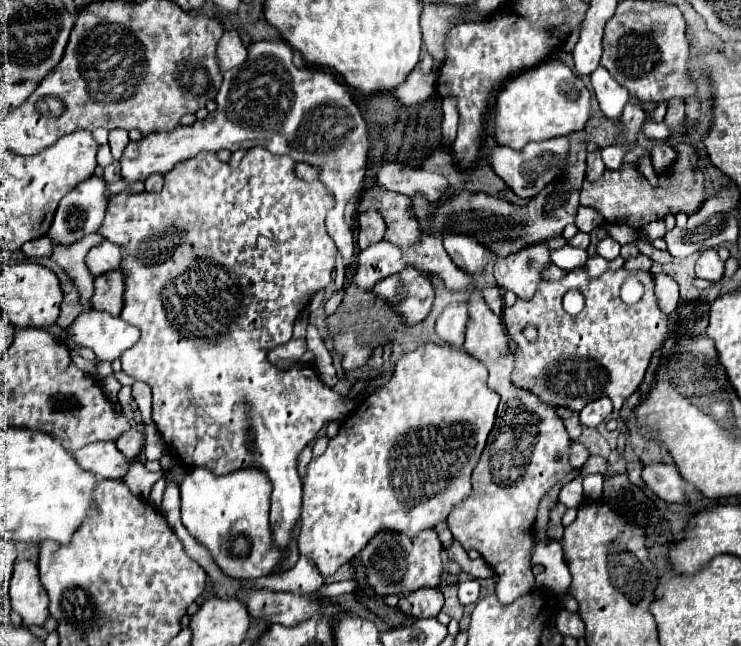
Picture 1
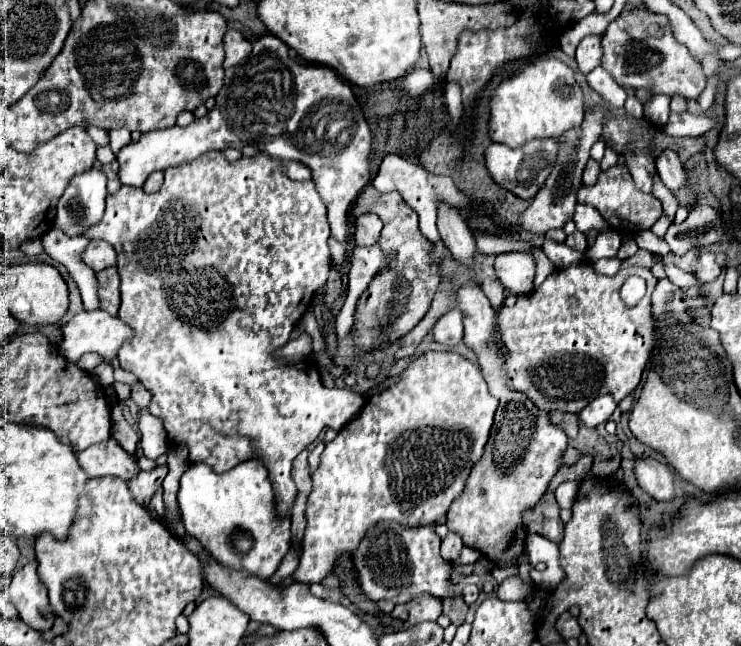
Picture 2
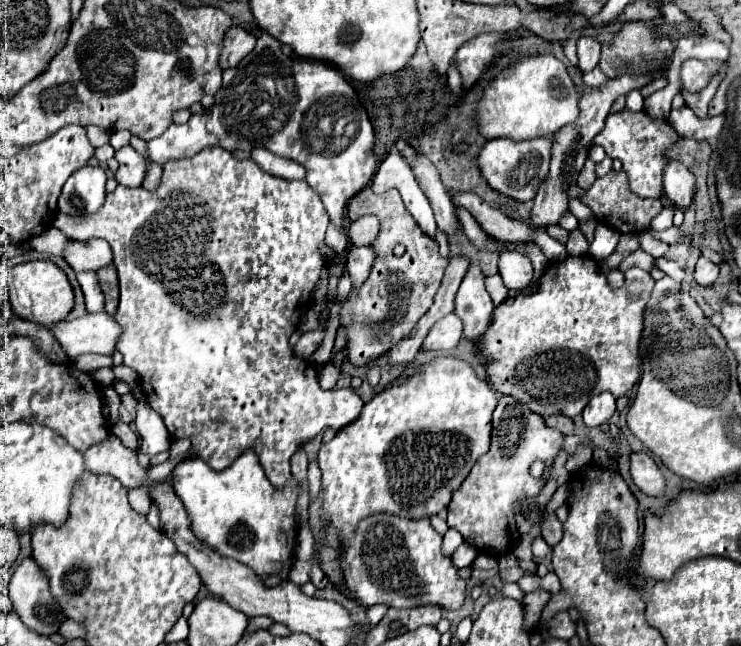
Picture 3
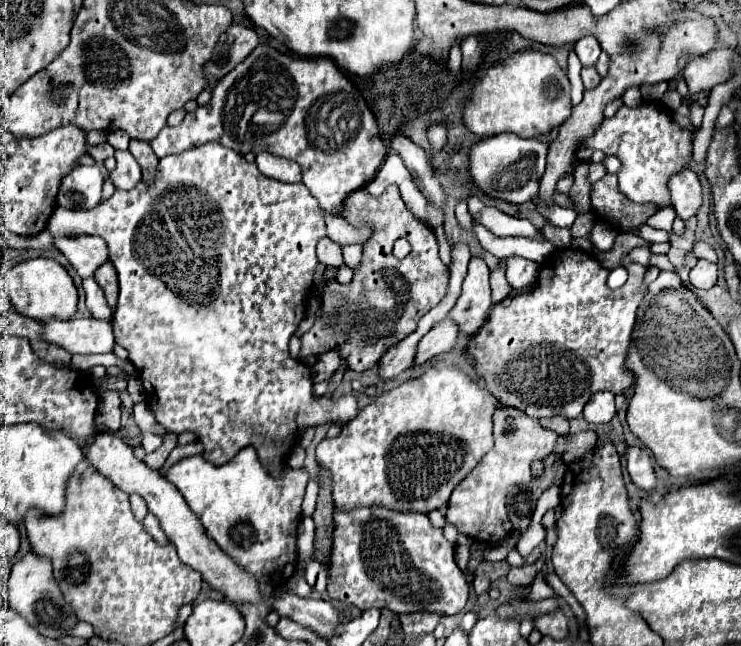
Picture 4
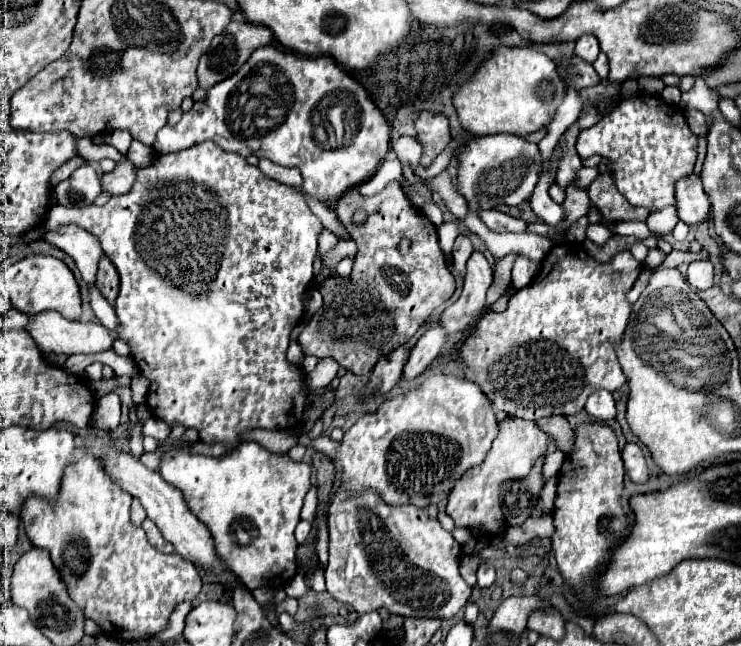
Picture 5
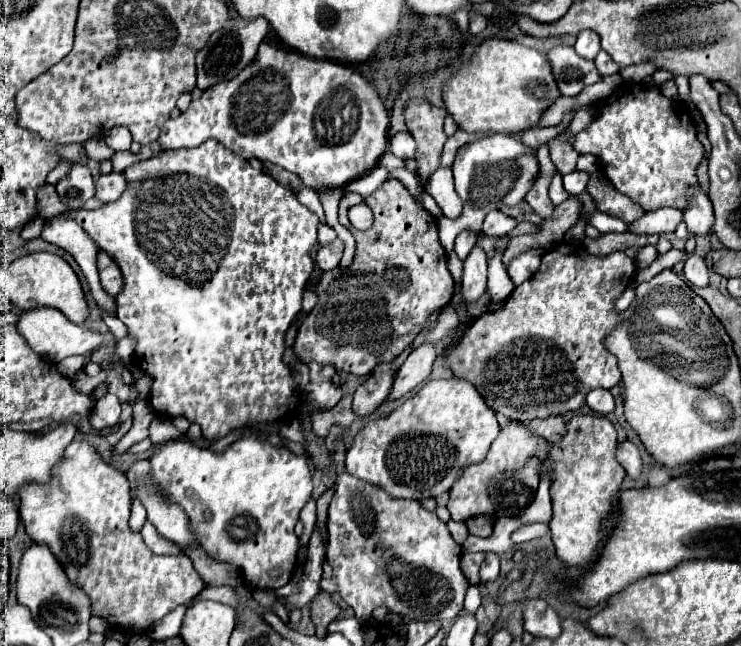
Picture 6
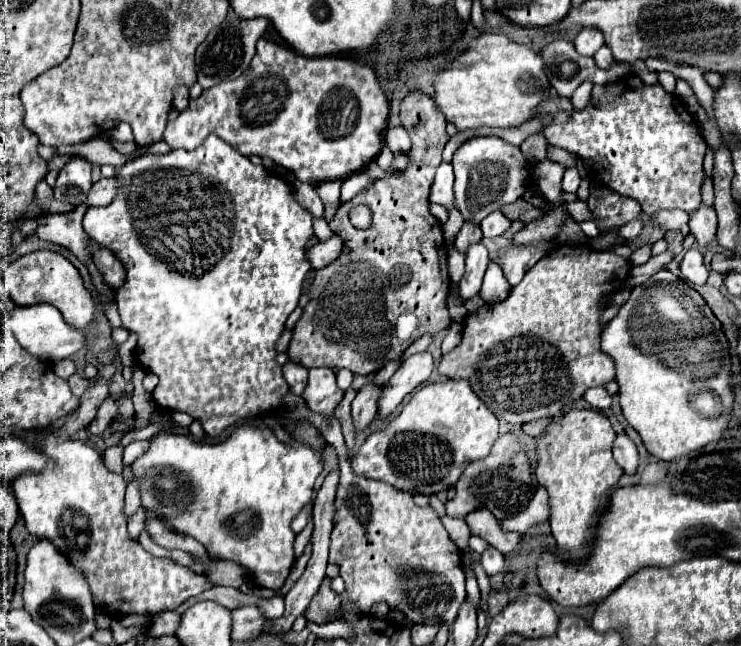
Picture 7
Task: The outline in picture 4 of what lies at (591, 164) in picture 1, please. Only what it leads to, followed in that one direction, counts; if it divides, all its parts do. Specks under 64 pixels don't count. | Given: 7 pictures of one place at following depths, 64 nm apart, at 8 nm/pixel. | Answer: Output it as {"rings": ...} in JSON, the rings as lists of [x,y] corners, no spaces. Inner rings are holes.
{"rings":[[[580,162],[578,168],[576,168],[576,174],[574,174],[574,186],[570,190],[570,198],[574,200],[576,206],[580,206],[584,212],[590,212],[590,186],[592,182],[588,180],[588,168],[590,168],[590,162]]]}

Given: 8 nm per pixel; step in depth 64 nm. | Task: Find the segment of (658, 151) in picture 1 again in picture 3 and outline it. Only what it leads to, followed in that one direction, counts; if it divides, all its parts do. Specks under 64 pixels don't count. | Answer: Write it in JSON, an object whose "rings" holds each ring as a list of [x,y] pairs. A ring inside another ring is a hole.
{"rings":[[[670,158],[664,168],[664,190],[676,208],[688,208],[694,196],[694,176],[680,162]]]}

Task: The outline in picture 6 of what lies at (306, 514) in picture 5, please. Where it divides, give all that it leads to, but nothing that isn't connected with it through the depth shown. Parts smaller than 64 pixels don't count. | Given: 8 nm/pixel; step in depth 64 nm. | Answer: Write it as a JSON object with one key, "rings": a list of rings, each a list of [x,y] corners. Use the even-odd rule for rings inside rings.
{"rings":[[[310,498],[310,500],[306,502],[306,506],[302,508],[300,520],[302,520],[302,524],[304,524],[304,534],[302,534],[302,538],[300,538],[300,546],[304,546],[304,544],[308,544],[308,538],[310,538],[312,530],[314,530],[314,524],[316,524],[316,500],[314,500],[314,498]]]}

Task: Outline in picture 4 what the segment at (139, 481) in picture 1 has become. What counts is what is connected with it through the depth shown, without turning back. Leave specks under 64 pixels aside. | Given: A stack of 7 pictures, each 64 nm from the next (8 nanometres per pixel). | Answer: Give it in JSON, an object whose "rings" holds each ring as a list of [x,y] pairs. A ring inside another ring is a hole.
{"rings":[[[190,442],[190,444],[186,444],[186,446],[180,446],[180,448],[174,448],[172,450],[172,454],[168,456],[168,460],[166,460],[166,464],[158,470],[162,476],[168,472],[168,468],[170,466],[174,466],[178,460],[182,460],[182,458],[188,458],[188,456],[194,456],[194,454],[202,454],[202,444],[200,442]],[[132,494],[132,496],[130,496],[130,504],[132,504],[134,516],[136,516],[138,520],[144,520],[144,516],[148,514],[148,506],[146,506],[144,498],[140,498],[138,494]]]}

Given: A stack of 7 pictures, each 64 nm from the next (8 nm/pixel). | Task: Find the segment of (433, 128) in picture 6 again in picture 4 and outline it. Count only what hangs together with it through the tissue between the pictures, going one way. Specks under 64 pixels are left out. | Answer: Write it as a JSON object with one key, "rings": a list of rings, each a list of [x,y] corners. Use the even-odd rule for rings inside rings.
{"rings":[[[434,124],[428,130],[428,140],[434,150],[440,150],[446,144],[446,128],[442,124]]]}

